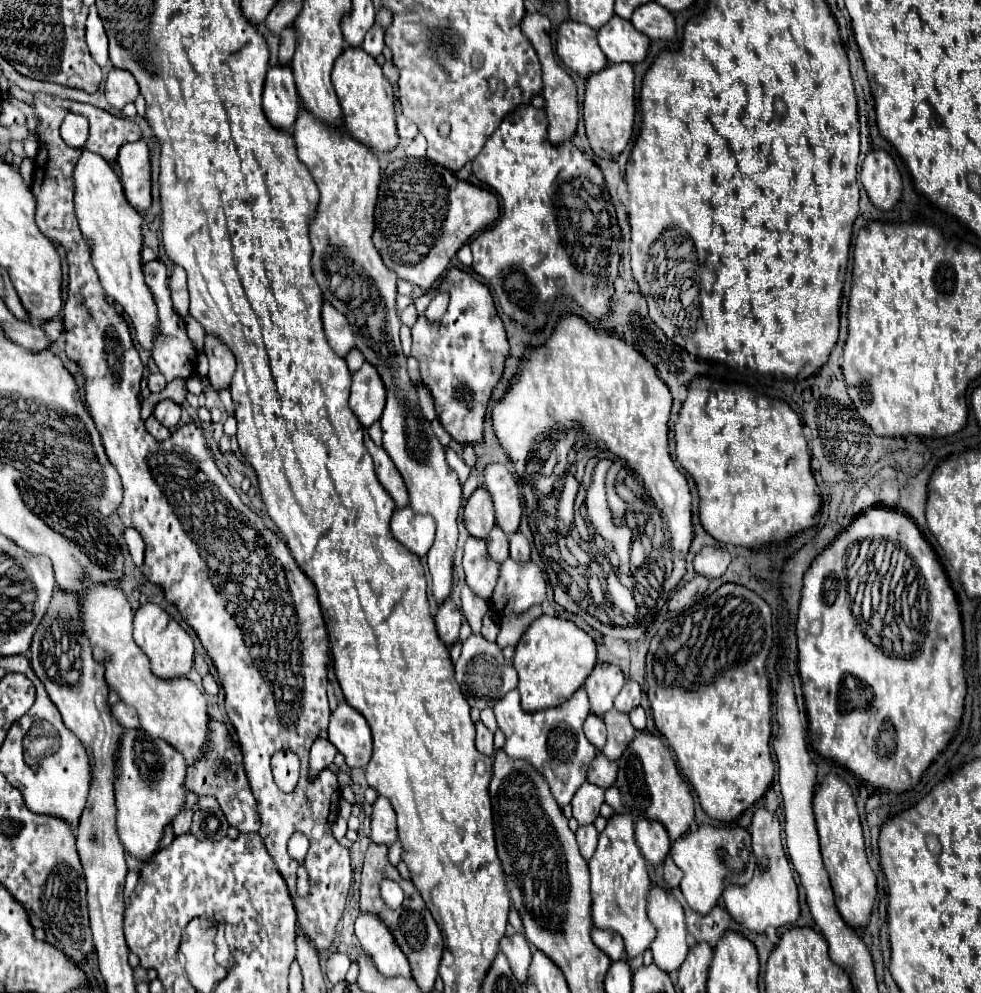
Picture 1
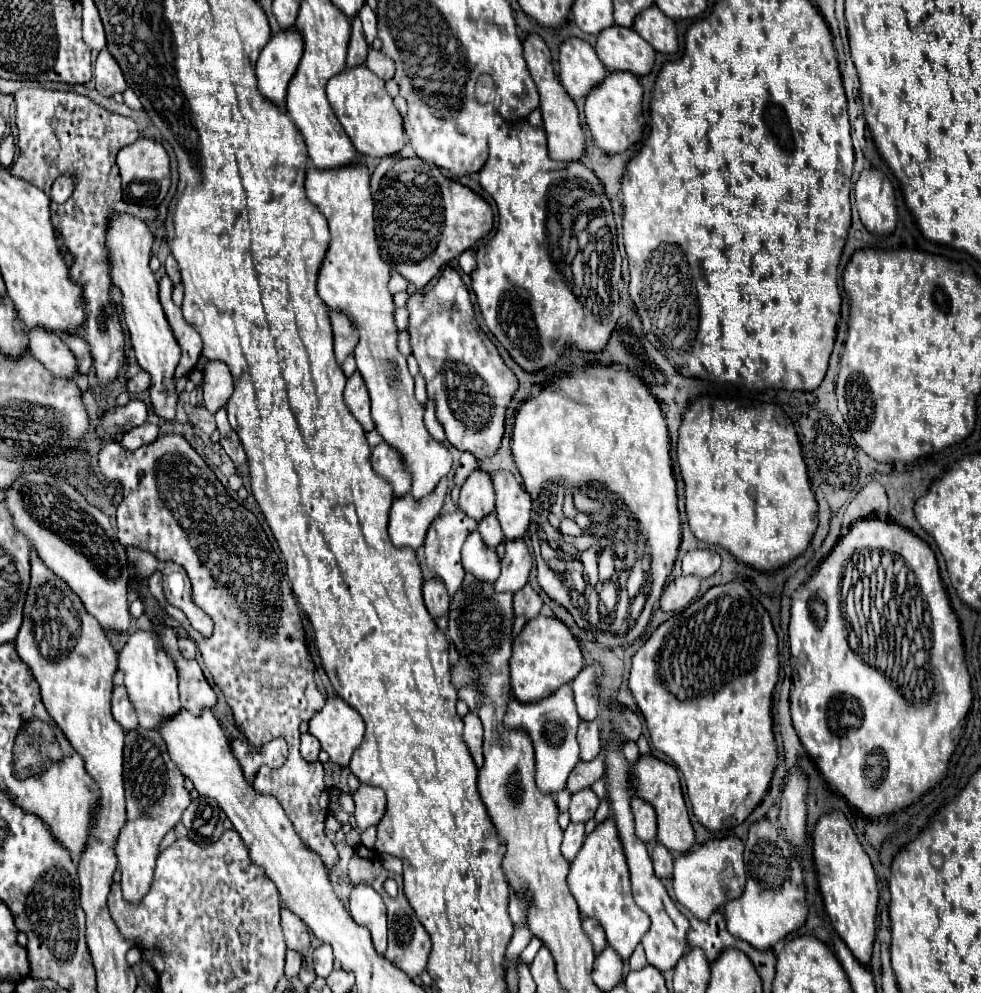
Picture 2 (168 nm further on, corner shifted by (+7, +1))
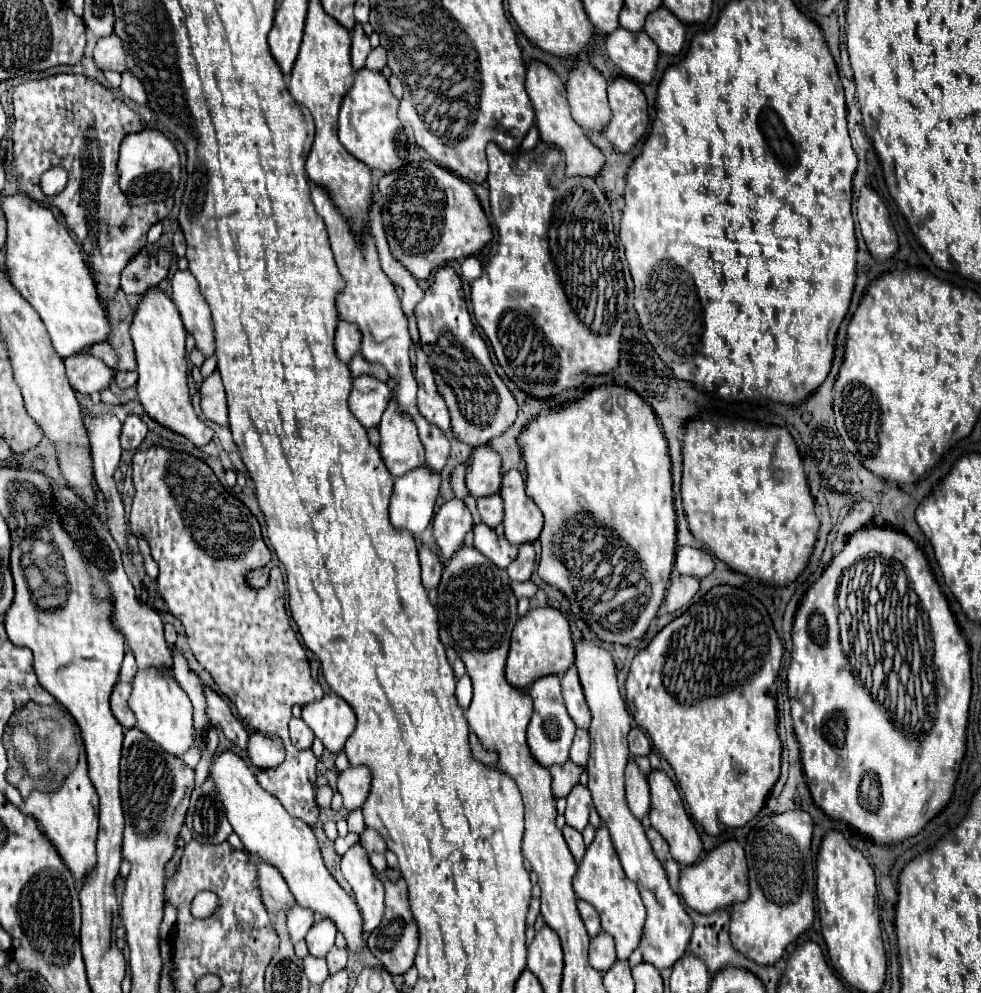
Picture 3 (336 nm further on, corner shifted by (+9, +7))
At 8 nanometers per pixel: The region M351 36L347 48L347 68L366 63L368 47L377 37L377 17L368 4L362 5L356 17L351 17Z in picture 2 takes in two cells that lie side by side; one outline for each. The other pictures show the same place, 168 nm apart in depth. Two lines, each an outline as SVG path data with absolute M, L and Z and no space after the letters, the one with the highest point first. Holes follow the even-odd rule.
M368 4L362 5L360 12L358 13L359 20L363 26L366 42L371 45L373 40L377 37L377 17L376 13L371 10Z
M359 16L351 17L351 36L347 48L347 68L354 68L366 63L368 43L364 35L363 26Z

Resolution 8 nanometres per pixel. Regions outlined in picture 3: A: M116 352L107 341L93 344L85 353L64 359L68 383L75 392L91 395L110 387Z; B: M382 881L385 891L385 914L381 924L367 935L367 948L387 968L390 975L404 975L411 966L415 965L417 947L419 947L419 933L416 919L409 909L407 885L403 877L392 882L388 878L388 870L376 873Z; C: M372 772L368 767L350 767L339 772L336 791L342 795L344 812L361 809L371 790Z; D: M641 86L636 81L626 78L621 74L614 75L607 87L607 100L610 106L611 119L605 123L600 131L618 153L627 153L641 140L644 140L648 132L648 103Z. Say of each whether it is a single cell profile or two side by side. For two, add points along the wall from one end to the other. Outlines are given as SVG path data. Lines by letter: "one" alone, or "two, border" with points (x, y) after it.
A: two, border (86, 352), (100, 358), (111, 368)
B: one
C: one
D: one

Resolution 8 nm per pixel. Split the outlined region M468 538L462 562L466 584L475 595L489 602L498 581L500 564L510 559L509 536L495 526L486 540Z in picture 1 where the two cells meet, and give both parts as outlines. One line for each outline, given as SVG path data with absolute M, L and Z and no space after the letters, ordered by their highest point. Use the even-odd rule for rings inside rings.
M499 526L493 527L486 539L487 552L491 559L498 564L503 564L510 559L509 536Z
M468 538L462 562L466 584L475 595L489 602L498 581L500 564L491 559L486 540Z

